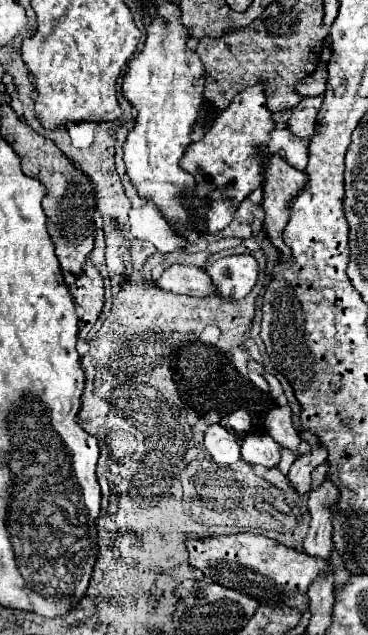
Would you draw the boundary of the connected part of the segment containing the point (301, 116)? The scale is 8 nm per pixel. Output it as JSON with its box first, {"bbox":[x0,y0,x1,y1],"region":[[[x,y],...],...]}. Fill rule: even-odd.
{"bbox":[288,97,322,137],"region":[[[322,97],[302,99],[294,109],[292,117],[288,119],[288,129],[296,137],[312,137],[316,131],[316,115],[320,111]]]}

